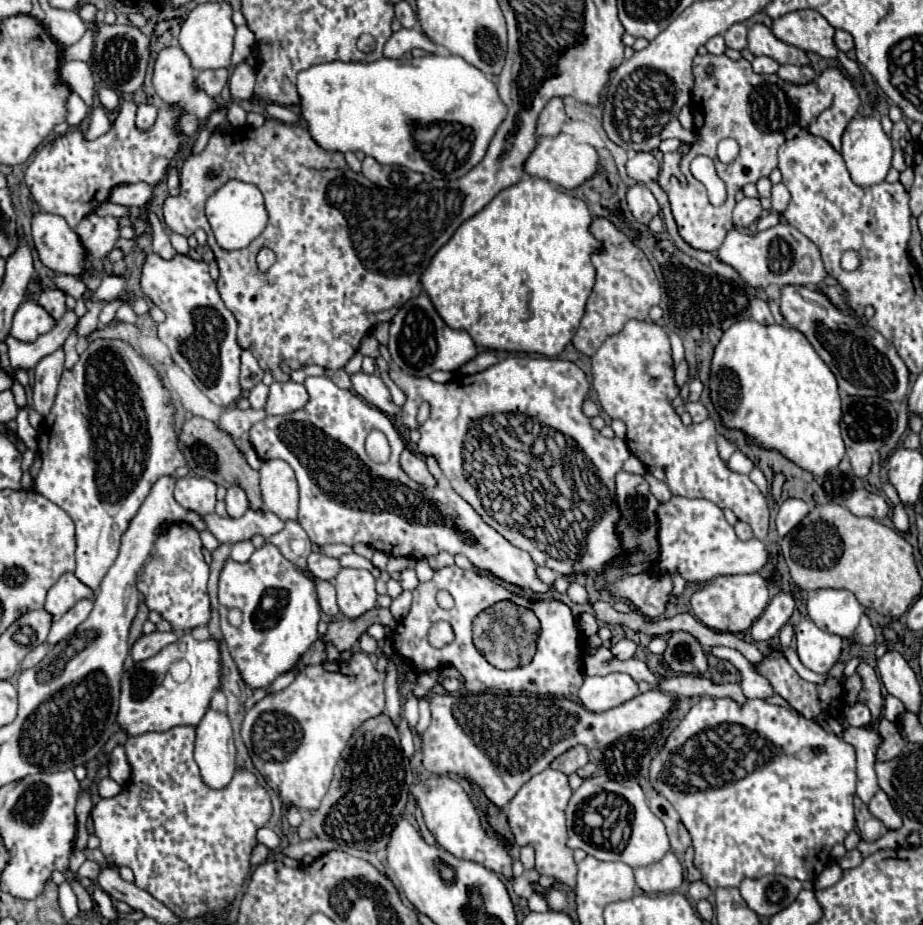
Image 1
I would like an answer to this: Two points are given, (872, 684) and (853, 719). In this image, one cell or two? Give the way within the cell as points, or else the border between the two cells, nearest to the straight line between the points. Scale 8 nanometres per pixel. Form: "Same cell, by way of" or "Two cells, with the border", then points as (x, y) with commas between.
Two cells, with the border (859, 701), (863, 702), (870, 709), (871, 722), (868, 726)

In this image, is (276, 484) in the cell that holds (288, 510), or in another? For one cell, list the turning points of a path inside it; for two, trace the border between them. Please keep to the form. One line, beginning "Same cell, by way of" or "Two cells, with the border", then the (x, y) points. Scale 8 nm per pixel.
Same cell, by way of (279, 498)

